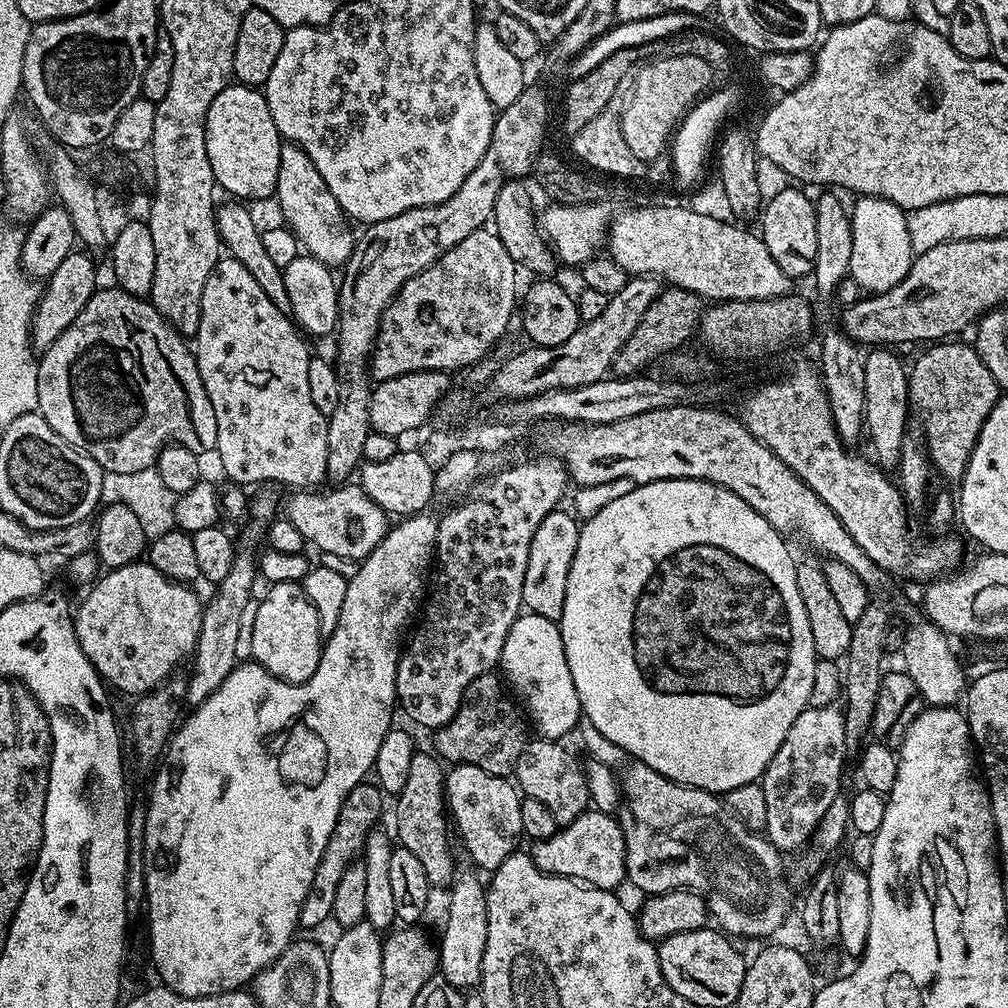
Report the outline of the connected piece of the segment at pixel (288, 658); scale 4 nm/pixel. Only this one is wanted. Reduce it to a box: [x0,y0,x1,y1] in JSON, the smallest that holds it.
[246,582,322,684]

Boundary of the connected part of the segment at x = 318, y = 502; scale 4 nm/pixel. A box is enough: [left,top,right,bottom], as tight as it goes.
[282,482,390,562]

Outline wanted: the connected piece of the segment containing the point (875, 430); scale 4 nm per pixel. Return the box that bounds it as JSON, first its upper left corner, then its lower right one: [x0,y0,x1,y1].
[863,346,910,470]

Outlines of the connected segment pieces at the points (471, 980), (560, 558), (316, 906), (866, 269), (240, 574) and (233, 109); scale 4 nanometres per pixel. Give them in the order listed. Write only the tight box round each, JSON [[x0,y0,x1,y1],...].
[[438,858,486,990],[522,510,580,622],[300,782,386,929],[848,196,914,294],[183,551,258,706],[204,82,282,202]]

